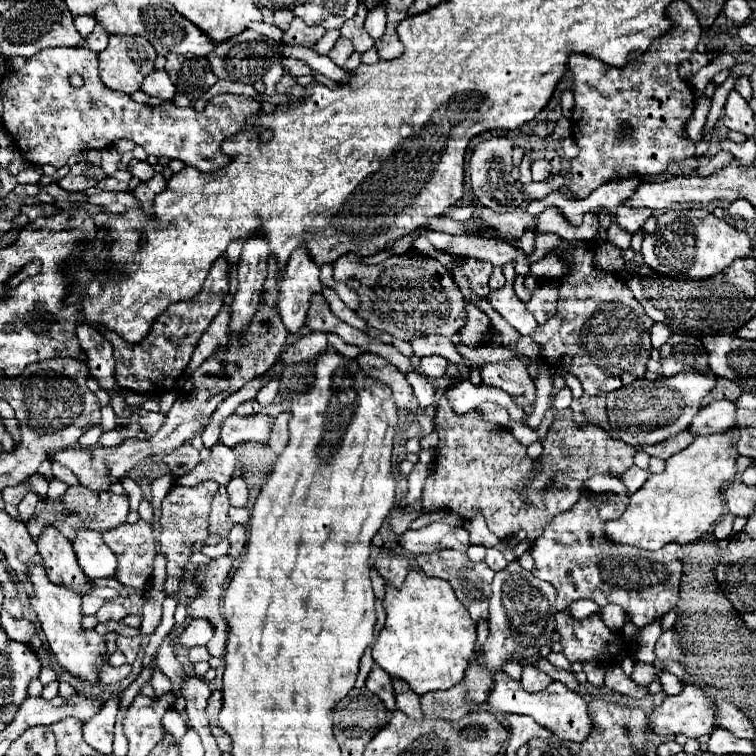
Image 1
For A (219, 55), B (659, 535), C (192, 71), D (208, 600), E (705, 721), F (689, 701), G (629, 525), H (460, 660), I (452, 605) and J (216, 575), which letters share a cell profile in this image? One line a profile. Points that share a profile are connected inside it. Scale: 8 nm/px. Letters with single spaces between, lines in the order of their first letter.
A
B G
C
D J
E F
H I

